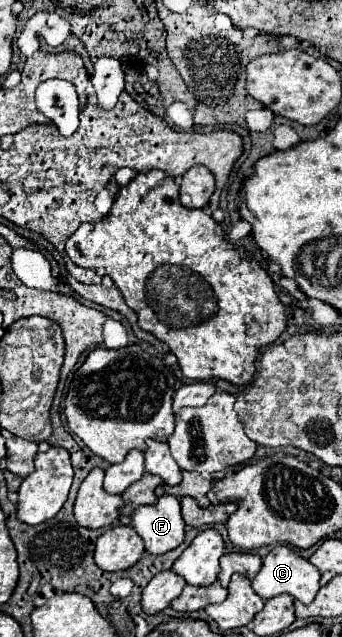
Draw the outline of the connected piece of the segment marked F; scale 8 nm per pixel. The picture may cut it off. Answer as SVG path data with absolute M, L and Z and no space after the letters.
M162 496L154 506L138 506L132 514L132 528L138 530L150 554L164 554L184 542L184 520L180 500Z

